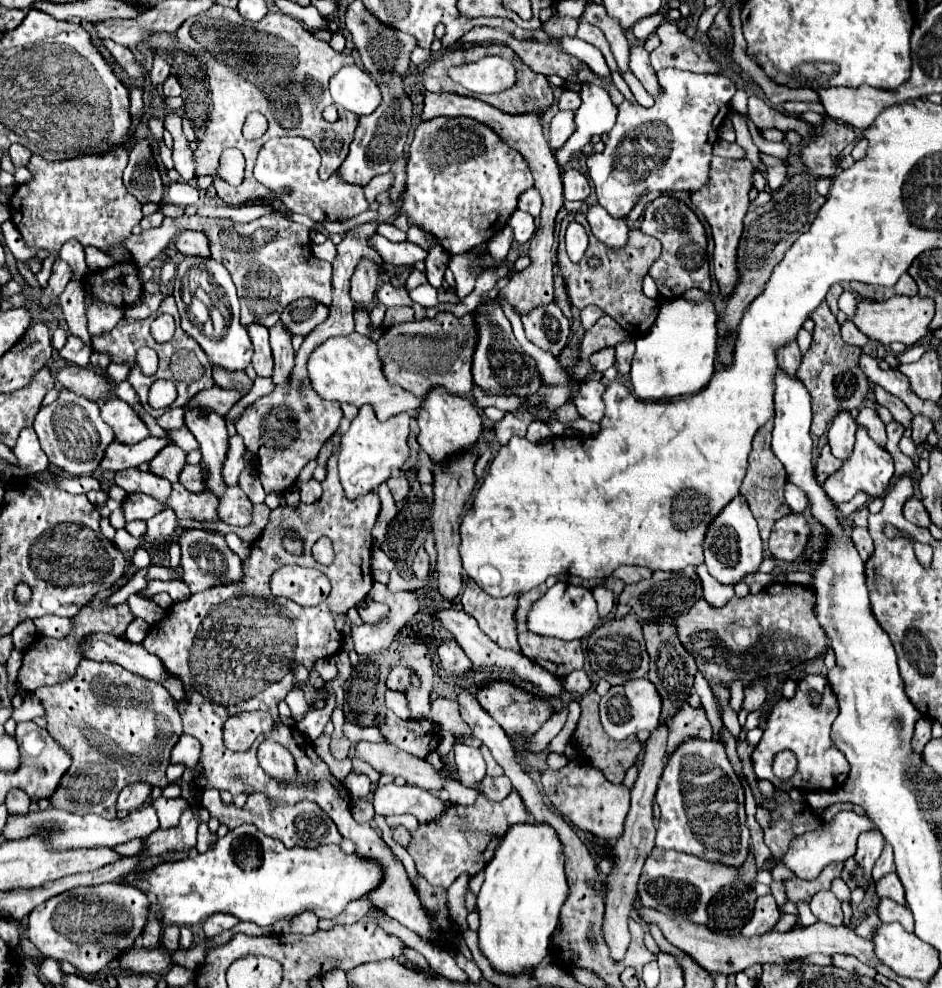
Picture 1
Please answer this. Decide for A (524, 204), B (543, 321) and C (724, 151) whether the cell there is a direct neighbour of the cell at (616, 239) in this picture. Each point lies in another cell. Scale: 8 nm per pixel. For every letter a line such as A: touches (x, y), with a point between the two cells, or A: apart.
A: apart
B: apart
C: apart

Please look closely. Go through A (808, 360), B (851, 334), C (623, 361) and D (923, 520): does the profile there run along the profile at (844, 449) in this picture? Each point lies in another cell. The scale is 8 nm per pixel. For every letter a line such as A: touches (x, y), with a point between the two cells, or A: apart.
A: touches (833, 419)
B: apart
C: apart
D: apart

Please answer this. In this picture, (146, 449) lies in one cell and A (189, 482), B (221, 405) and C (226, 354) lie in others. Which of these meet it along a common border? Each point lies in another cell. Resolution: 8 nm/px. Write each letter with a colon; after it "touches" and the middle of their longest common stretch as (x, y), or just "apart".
A: apart
B: apart
C: apart

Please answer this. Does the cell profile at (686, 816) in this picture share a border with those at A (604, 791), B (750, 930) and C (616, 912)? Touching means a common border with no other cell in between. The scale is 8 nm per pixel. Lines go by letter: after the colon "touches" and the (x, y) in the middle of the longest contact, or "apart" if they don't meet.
A: apart
B: apart
C: touches (657, 783)

